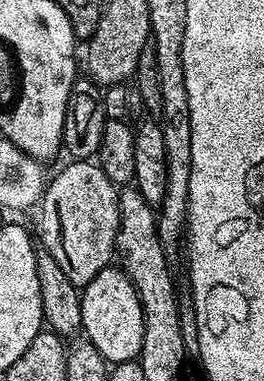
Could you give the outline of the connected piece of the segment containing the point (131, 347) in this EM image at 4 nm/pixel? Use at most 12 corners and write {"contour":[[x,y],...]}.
{"contour":[[122,268],[82,286],[86,340],[108,363],[138,358],[141,299]]}

